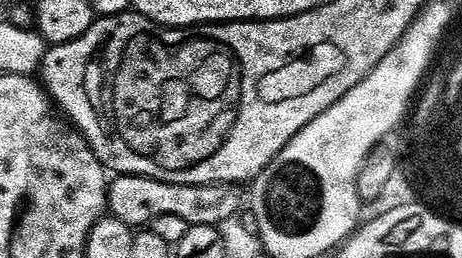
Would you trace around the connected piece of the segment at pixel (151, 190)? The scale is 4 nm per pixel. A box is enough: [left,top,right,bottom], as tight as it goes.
[108,174,241,229]

